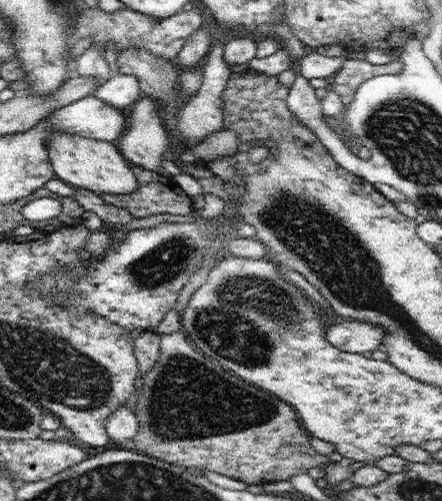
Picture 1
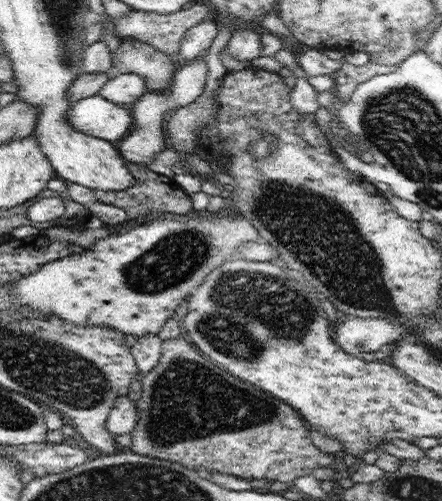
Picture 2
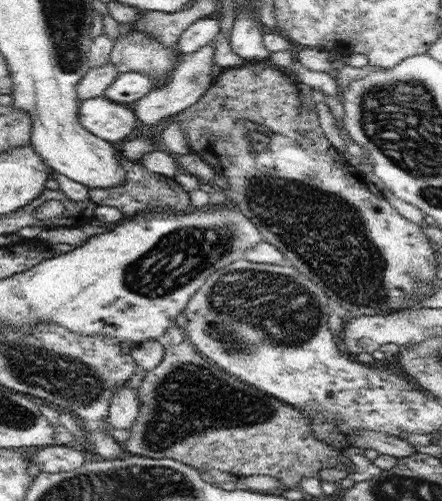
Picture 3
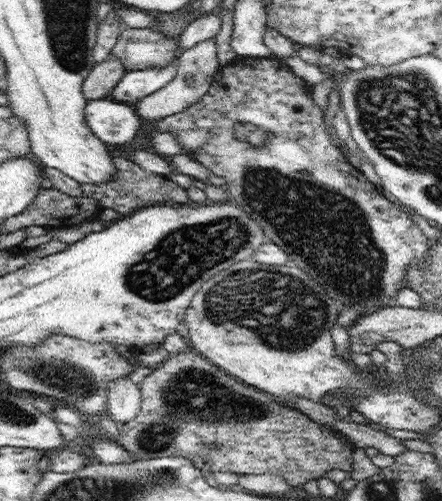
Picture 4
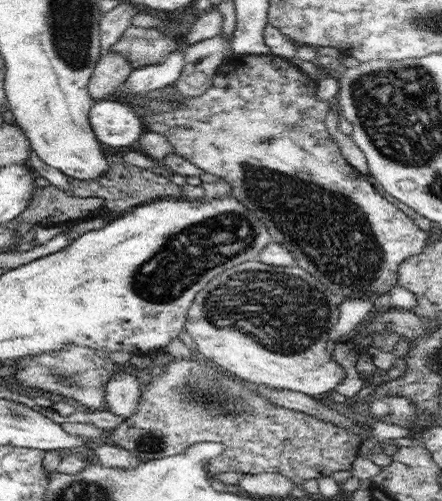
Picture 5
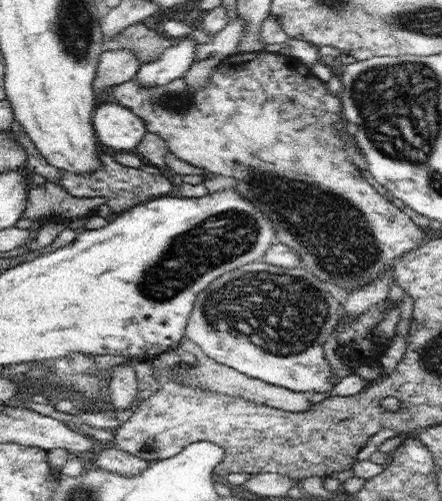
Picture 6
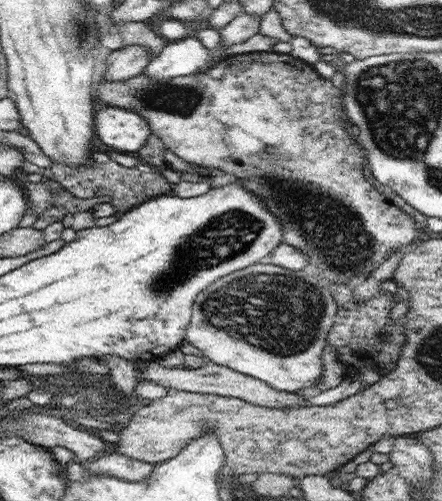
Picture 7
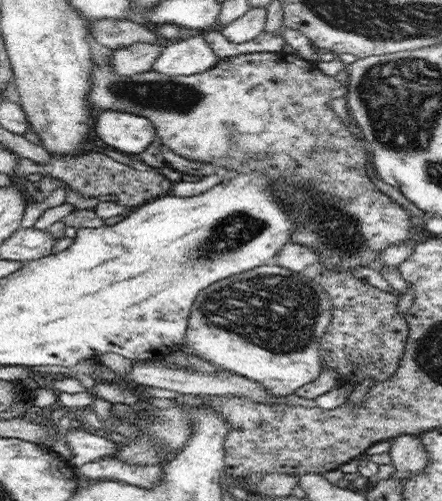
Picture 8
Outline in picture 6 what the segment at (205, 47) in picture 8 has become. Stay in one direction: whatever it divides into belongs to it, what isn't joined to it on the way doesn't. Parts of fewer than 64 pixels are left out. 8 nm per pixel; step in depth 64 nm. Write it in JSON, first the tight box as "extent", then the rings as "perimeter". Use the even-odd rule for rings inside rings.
{"extent":[134,38,197,86],"perimeter":[[[190,38],[174,41],[158,60],[141,65],[134,80],[142,86],[164,86],[184,77],[197,56],[197,42]]]}

